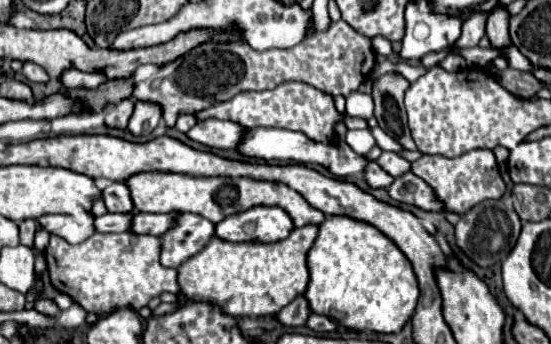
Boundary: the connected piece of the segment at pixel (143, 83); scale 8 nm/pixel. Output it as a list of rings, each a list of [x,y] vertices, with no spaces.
[[[337,21],[325,33],[311,27],[305,39],[289,49],[269,49],[259,53],[245,41],[205,43],[189,51],[189,55],[167,63],[165,67],[141,65],[133,75],[131,97],[159,105],[165,125],[173,127],[181,113],[197,113],[205,107],[235,97],[239,91],[273,89],[285,81],[301,81],[333,97],[347,97],[369,77],[373,65],[375,51],[371,47],[371,39],[357,33],[345,21]]]

